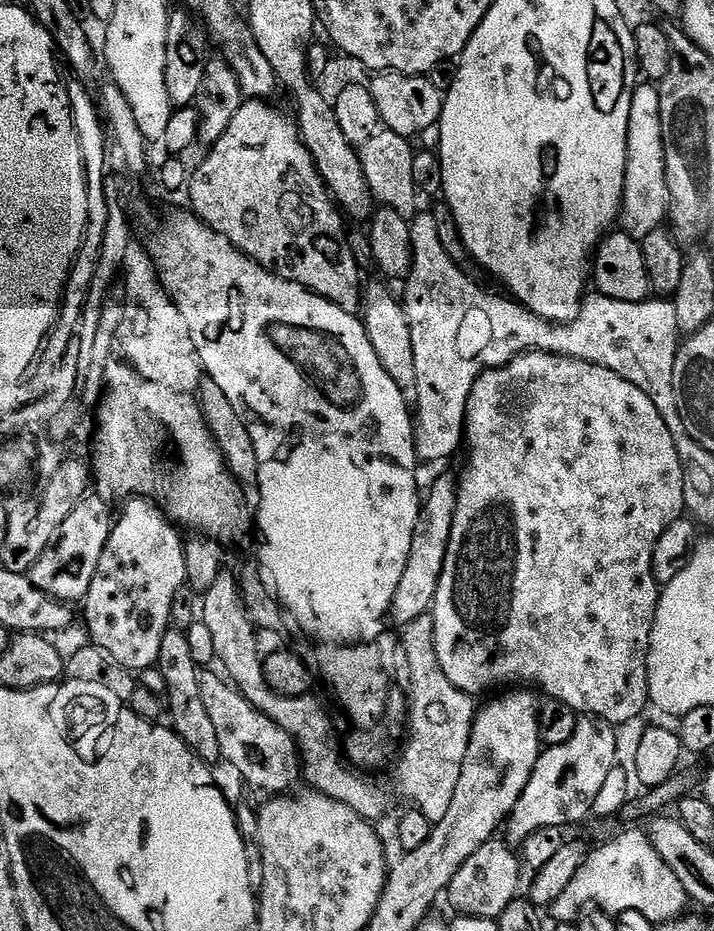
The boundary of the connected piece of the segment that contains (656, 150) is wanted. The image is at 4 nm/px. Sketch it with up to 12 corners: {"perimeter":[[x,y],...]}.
{"perimeter":[[660,89],[631,93],[619,227],[652,232],[669,213]]}

